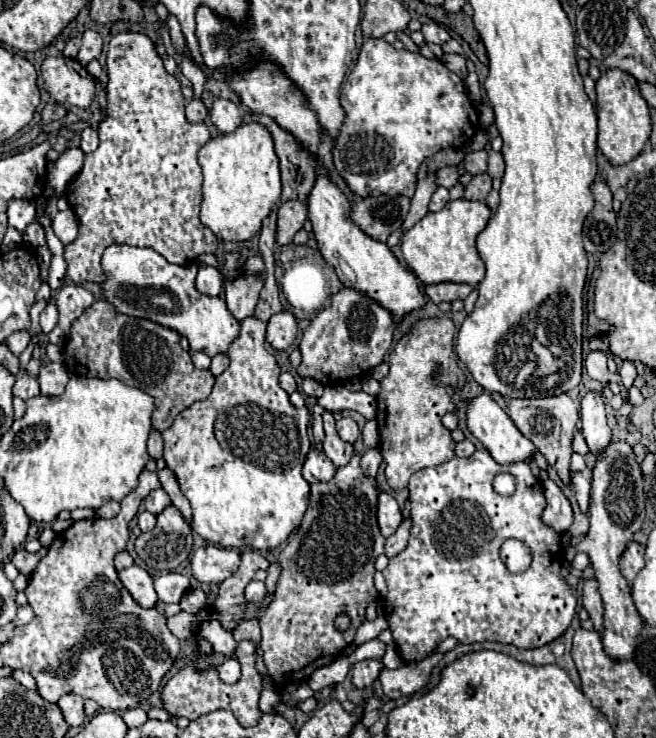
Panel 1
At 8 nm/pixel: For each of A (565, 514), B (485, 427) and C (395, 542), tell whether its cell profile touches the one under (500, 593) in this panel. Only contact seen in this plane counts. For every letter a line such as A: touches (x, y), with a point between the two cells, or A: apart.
A: touches (543, 509)
B: touches (504, 464)
C: touches (407, 540)

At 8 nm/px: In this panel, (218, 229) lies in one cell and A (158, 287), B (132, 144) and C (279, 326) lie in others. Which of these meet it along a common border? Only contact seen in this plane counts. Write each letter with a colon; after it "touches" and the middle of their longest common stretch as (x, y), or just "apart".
A: apart
B: touches (201, 192)
C: apart

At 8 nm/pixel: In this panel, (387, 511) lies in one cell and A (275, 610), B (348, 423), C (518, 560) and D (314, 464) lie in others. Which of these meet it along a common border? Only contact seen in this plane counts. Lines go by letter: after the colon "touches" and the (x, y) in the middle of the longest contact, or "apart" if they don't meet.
A: touches (376, 517)
B: apart
C: apart
D: apart

